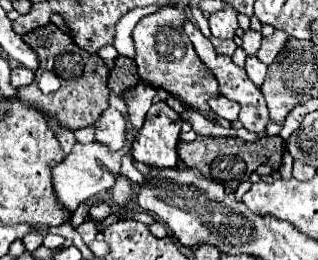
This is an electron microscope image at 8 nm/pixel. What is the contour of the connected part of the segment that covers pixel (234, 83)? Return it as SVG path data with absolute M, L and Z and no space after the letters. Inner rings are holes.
M184 21L184 31L186 35L190 37L190 41L194 43L194 49L196 53L200 55L200 59L206 63L206 67L214 73L214 77L218 79L218 89L220 89L220 95L224 95L226 99L232 99L236 103L240 103L240 121L242 125L248 129L248 131L254 131L254 133L262 133L270 121L268 117L268 107L266 107L266 101L264 101L264 95L260 93L260 87L256 87L252 83L252 79L246 75L246 71L242 67L236 67L232 63L230 57L224 57L224 55L218 55L210 43L210 39L206 39L202 35L202 31L192 23L192 21Z

